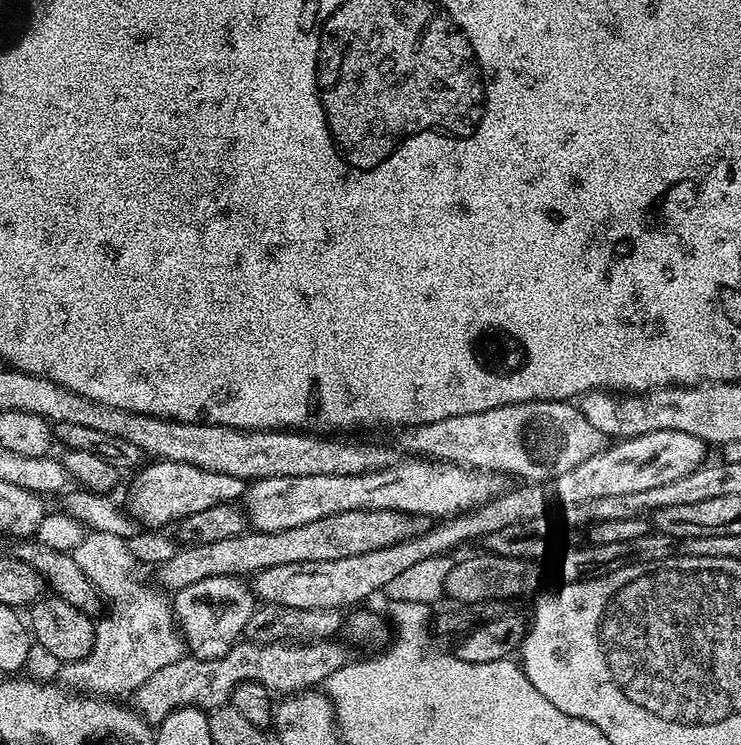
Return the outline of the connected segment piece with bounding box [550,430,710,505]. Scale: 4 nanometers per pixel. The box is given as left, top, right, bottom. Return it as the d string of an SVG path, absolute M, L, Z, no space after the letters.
M654 430L650 434L609 443L598 454L586 458L586 462L574 466L574 470L566 470L566 474L551 481L550 488L561 505L590 502L609 494L638 494L686 478L686 474L698 470L705 463L707 452L710 452L709 445L702 438L694 438L694 434L682 434L682 430Z

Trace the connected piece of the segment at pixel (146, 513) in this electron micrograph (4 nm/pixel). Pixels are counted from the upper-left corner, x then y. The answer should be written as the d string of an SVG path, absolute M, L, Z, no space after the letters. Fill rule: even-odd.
M154 460L136 475L128 500L128 510L148 528L164 528L168 526L166 524L177 523L190 514L208 510L210 506L239 501L246 492L244 480L235 478L234 475L202 470L190 463Z

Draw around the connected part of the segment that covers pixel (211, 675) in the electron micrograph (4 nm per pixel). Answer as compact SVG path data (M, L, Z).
M331 638L307 642L238 642L222 658L213 660L198 660L188 654L170 666L162 666L156 674L150 674L133 693L132 704L139 715L156 726L178 707L205 710L223 707L231 699L236 685L242 682L258 682L268 691L282 696L307 691L323 685L334 670L342 670L342 666L350 663L349 645L338 641Z

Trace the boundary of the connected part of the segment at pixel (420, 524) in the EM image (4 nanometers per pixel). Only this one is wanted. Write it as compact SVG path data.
M352 510L330 514L330 518L318 518L318 522L306 522L306 526L294 526L294 530L245 530L240 536L222 538L222 542L181 547L174 558L158 565L154 580L165 593L175 594L186 586L194 586L194 582L202 582L202 578L252 578L256 573L274 566L290 566L294 562L334 562L334 558L370 554L370 550L382 550L421 536L429 527L427 516L415 516L398 510Z

